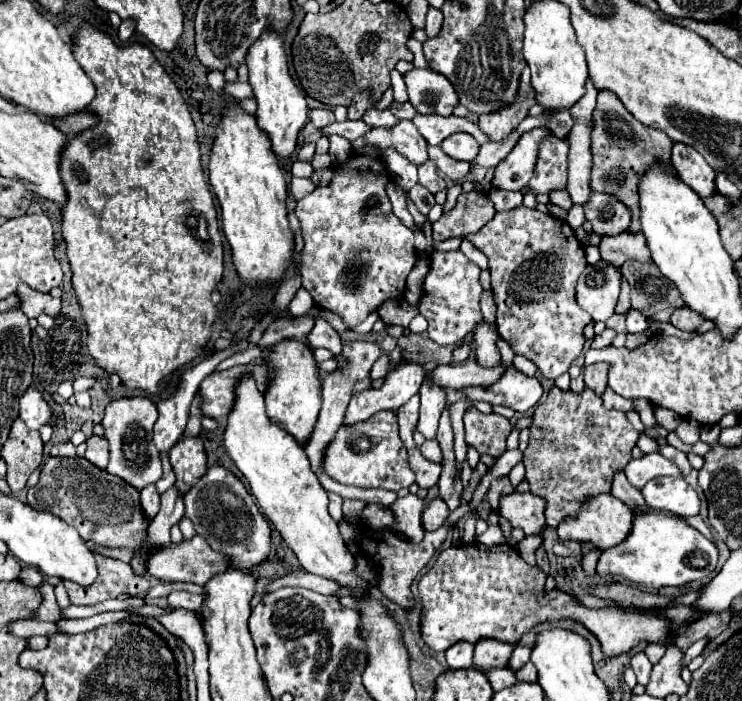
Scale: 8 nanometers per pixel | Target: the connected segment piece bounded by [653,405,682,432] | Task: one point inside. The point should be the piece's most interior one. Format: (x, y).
(666, 418)

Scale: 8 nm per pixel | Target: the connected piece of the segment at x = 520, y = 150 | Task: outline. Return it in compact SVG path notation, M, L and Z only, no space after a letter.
M538 127L536 131L524 133L510 155L498 163L492 185L506 191L520 191L532 179L540 139L544 139L544 135L552 135L552 131L548 131L548 127Z

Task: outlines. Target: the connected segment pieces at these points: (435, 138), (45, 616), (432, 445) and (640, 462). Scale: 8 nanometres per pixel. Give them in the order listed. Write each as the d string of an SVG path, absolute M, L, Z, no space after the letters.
M416 113L416 117L412 119L414 125L418 127L420 135L430 143L430 145L440 145L446 137L450 137L456 131L466 131L472 137L478 139L478 143L486 143L488 139L482 135L482 131L478 129L476 123L468 121L466 117L442 117L442 115L420 115Z
M42 581L40 589L42 589L44 601L36 609L36 617L32 617L32 619L36 619L36 621L54 621L54 623L60 621L62 619L62 613L60 613L60 607L56 603L56 597L54 597L54 587Z
M434 439L434 441L424 441L424 445L420 447L420 453L422 453L426 459L430 459L430 461L442 463L442 453L440 453L440 447L438 447L436 439Z
M650 453L650 455L642 455L640 459L632 459L624 467L624 473L628 481L638 489L642 489L654 477L662 477L662 475L678 477L680 475L678 467L670 463L668 459L664 459L660 453Z

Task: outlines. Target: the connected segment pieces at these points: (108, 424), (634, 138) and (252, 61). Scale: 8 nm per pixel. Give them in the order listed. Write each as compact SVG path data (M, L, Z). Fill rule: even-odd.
M120 397L108 403L106 415L102 419L104 437L110 441L110 463L108 473L122 477L136 489L142 489L150 483L156 483L162 477L162 463L152 441L152 427L158 419L156 403L148 397Z
M612 91L598 93L598 105L594 109L594 131L592 131L592 179L590 187L594 191L604 191L616 195L624 201L632 211L632 223L628 231L640 231L638 223L638 179L652 165L652 159L670 159L670 139L652 129L642 125L638 119L630 115L630 111L612 95Z
M266 27L260 39L250 47L246 55L246 65L250 69L250 85L252 85L254 97L258 99L258 109L256 109L258 125L268 133L274 153L278 157L288 157L294 151L298 133L308 119L308 105L290 75L282 33L274 31L272 27Z

